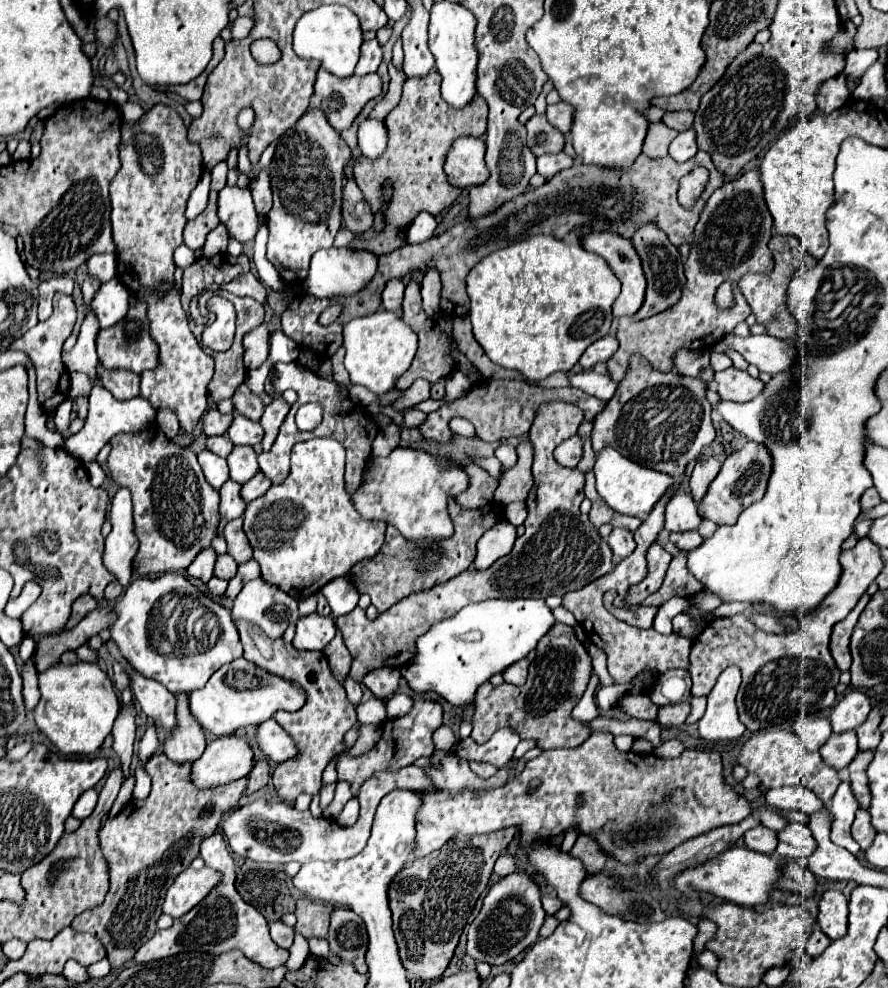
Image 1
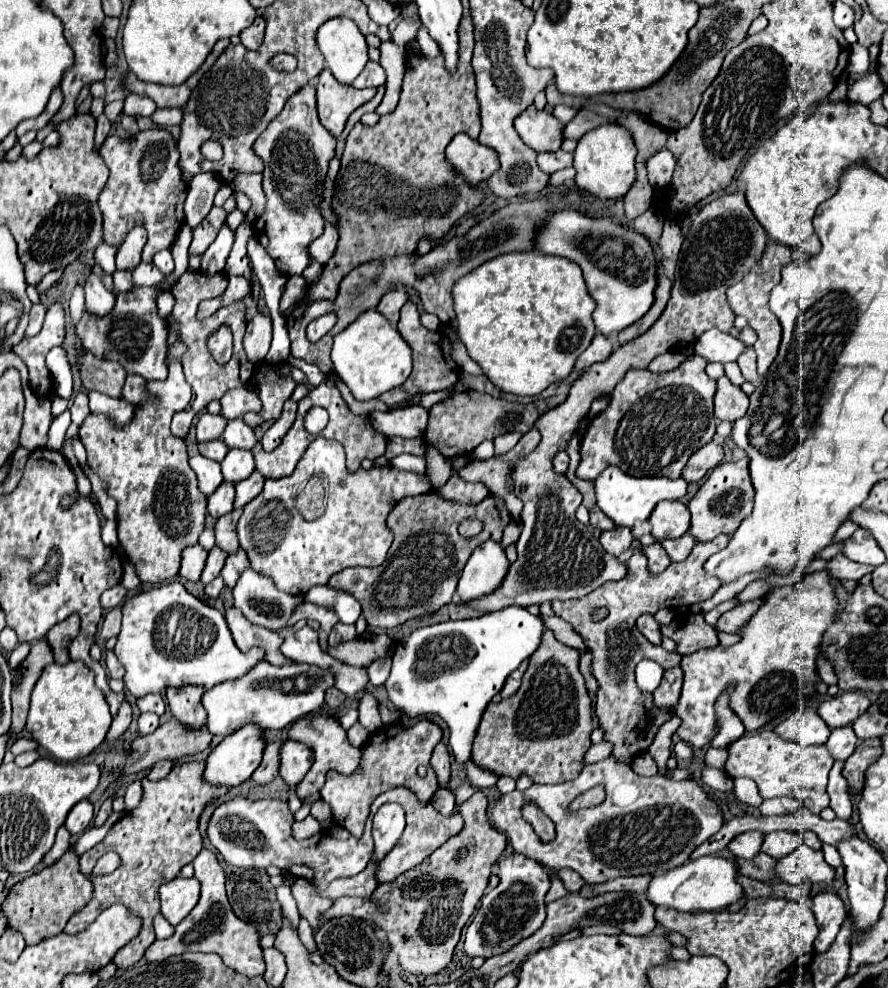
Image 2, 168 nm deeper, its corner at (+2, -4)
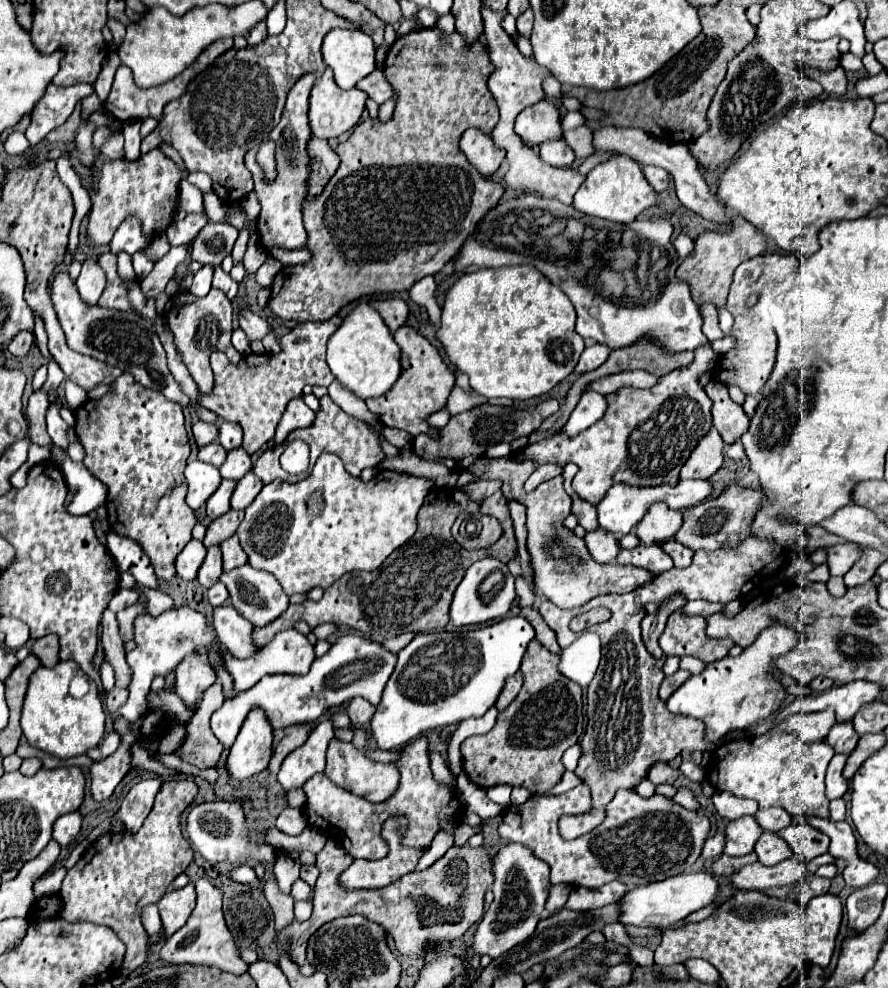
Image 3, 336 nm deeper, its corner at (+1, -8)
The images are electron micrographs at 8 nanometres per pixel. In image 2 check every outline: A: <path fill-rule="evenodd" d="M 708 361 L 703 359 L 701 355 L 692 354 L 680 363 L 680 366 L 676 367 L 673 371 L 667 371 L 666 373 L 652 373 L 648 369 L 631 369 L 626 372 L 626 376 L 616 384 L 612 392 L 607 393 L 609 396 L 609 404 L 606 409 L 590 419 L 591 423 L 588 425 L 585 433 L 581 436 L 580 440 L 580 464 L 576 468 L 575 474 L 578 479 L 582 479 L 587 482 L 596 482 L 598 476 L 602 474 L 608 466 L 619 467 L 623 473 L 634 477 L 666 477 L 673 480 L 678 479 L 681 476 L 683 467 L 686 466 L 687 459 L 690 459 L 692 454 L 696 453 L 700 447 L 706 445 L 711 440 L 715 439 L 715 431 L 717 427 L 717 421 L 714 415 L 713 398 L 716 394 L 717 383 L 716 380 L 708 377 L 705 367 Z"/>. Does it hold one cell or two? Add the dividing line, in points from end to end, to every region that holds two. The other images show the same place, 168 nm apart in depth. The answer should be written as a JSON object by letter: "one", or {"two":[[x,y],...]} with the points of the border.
{"A":"one"}

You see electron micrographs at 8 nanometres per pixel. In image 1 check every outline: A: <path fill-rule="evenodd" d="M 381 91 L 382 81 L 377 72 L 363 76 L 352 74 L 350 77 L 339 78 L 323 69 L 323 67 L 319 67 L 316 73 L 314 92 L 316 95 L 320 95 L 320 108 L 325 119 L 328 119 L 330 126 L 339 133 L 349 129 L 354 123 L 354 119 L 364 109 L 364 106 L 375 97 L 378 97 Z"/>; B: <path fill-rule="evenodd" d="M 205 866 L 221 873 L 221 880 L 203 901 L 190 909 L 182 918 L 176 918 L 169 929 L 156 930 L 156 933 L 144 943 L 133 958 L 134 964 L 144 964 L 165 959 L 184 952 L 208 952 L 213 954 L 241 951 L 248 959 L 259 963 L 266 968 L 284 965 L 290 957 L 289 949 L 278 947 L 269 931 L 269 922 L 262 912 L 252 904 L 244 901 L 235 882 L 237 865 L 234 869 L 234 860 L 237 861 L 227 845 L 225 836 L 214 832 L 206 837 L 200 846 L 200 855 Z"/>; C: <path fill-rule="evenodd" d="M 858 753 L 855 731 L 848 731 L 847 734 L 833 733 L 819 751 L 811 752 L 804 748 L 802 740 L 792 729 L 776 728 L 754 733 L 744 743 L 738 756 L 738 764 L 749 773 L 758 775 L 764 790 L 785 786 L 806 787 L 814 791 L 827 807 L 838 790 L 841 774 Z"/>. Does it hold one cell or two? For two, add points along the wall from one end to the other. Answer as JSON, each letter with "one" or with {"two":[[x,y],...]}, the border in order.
{"A":"one","B":"one","C":{"two":[[819,751],[821,758],[841,773]]}}

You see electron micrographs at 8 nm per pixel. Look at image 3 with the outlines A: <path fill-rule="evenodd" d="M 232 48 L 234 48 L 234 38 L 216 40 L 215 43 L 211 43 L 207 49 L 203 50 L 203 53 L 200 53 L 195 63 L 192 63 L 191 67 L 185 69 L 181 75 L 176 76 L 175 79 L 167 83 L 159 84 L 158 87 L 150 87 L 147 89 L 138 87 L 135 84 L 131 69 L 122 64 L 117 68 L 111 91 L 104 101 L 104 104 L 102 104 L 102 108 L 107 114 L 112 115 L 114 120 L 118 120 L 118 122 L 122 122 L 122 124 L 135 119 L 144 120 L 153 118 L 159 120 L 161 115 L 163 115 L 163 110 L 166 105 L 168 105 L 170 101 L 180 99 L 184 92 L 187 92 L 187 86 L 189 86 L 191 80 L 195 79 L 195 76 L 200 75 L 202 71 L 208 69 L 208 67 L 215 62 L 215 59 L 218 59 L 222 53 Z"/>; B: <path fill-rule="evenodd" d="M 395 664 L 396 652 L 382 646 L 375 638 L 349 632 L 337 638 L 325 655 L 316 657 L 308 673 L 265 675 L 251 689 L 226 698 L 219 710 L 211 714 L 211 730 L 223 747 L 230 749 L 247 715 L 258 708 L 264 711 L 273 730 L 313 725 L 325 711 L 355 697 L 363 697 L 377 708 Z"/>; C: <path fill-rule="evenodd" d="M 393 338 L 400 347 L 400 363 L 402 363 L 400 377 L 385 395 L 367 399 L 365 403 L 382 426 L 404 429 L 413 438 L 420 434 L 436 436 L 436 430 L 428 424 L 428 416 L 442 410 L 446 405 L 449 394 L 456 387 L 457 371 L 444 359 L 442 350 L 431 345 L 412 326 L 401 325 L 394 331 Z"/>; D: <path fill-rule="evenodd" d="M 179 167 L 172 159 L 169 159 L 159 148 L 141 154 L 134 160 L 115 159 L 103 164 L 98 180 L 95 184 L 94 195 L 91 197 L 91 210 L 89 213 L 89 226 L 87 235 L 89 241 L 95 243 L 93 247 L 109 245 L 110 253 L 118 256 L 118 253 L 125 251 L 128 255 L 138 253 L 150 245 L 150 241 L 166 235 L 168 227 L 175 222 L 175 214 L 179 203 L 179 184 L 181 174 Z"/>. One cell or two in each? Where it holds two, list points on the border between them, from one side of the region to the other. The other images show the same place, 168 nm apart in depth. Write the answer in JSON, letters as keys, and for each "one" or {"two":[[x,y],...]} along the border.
{"A":"one","B":"one","C":"one","D":{"two":[[150,240],[141,232],[138,218],[130,215],[118,225],[109,244]]}}

